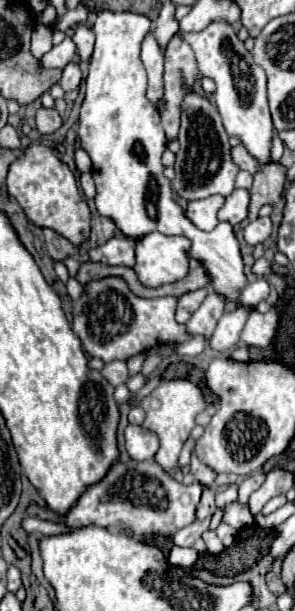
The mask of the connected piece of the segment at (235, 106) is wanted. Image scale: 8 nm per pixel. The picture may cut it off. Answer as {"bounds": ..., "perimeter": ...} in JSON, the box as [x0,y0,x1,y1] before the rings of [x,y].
{"bounds":[176,21,274,163],"perimeter":[[[212,21],[202,31],[196,31],[196,33],[180,31],[176,36],[184,39],[192,47],[200,73],[216,83],[214,97],[216,97],[216,107],[220,111],[226,133],[230,137],[234,135],[240,137],[252,157],[256,157],[262,163],[268,163],[270,139],[272,139],[274,127],[272,127],[272,117],[270,117],[268,99],[266,99],[266,73],[262,71],[260,65],[254,63],[252,53],[244,47],[244,41],[238,39],[236,29],[230,23]]]}

